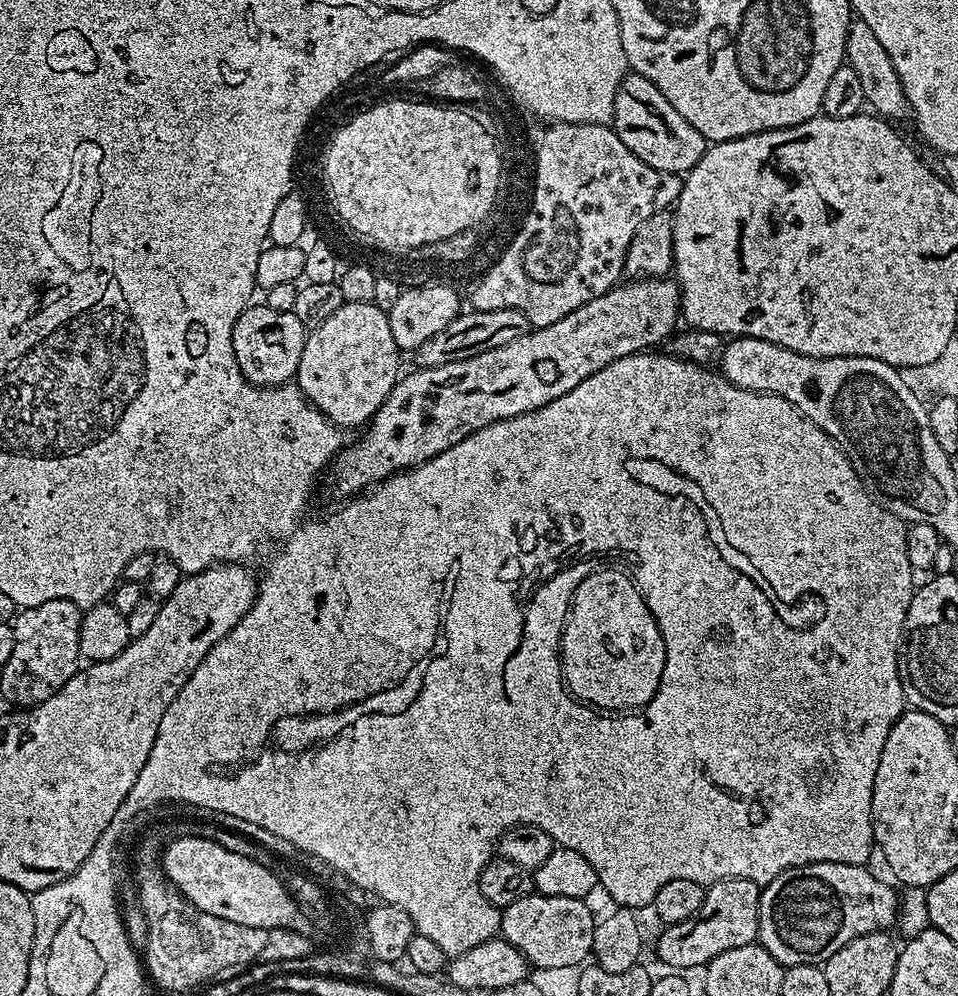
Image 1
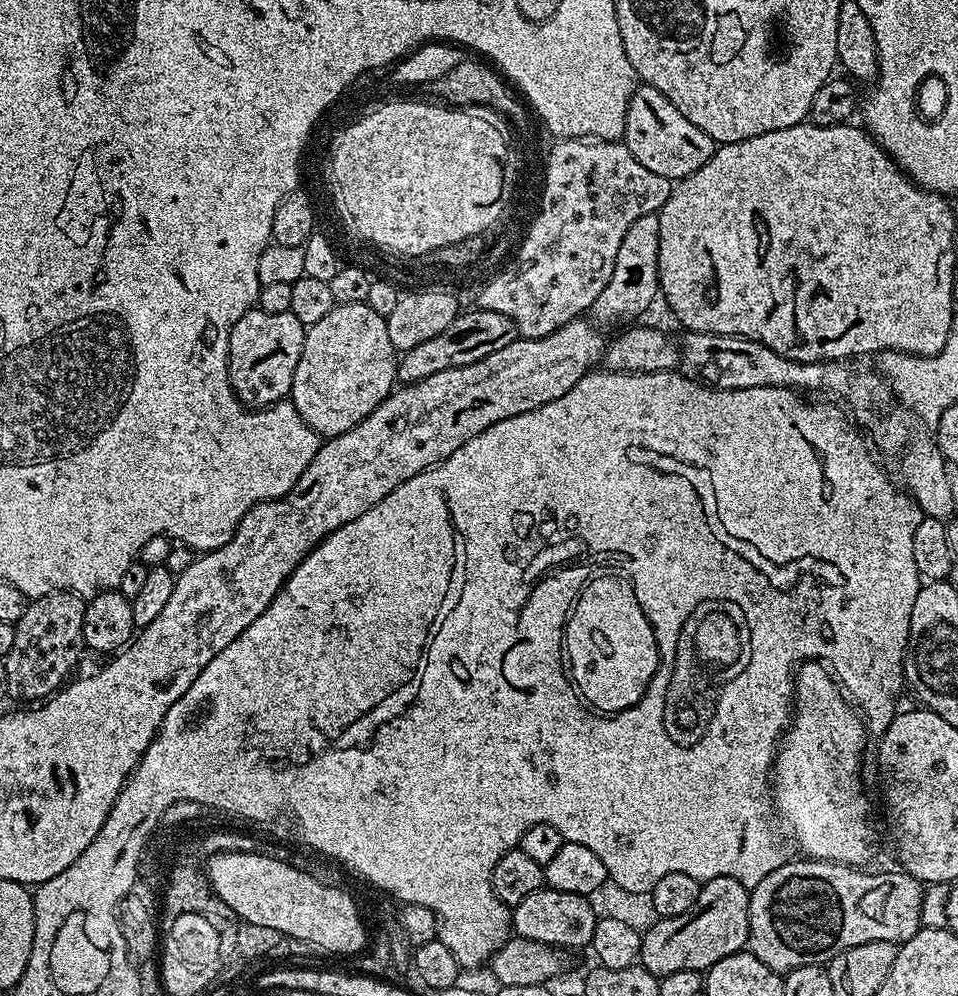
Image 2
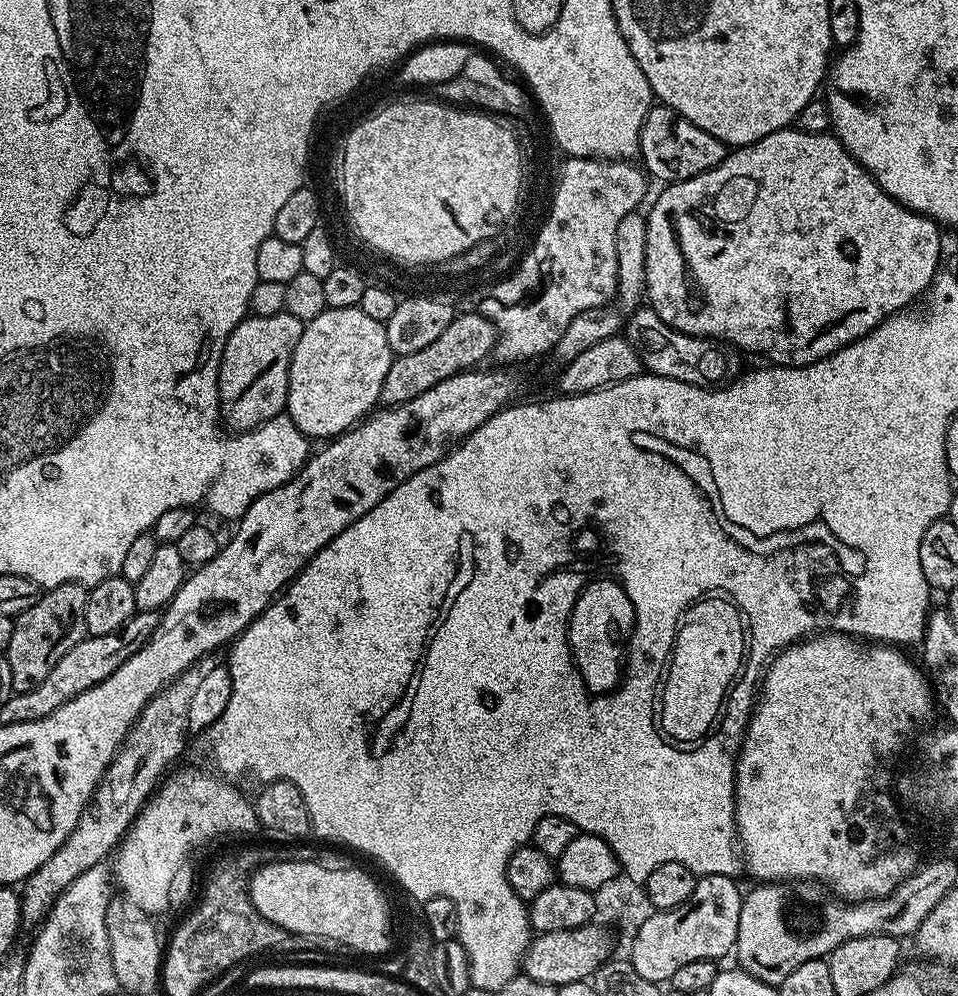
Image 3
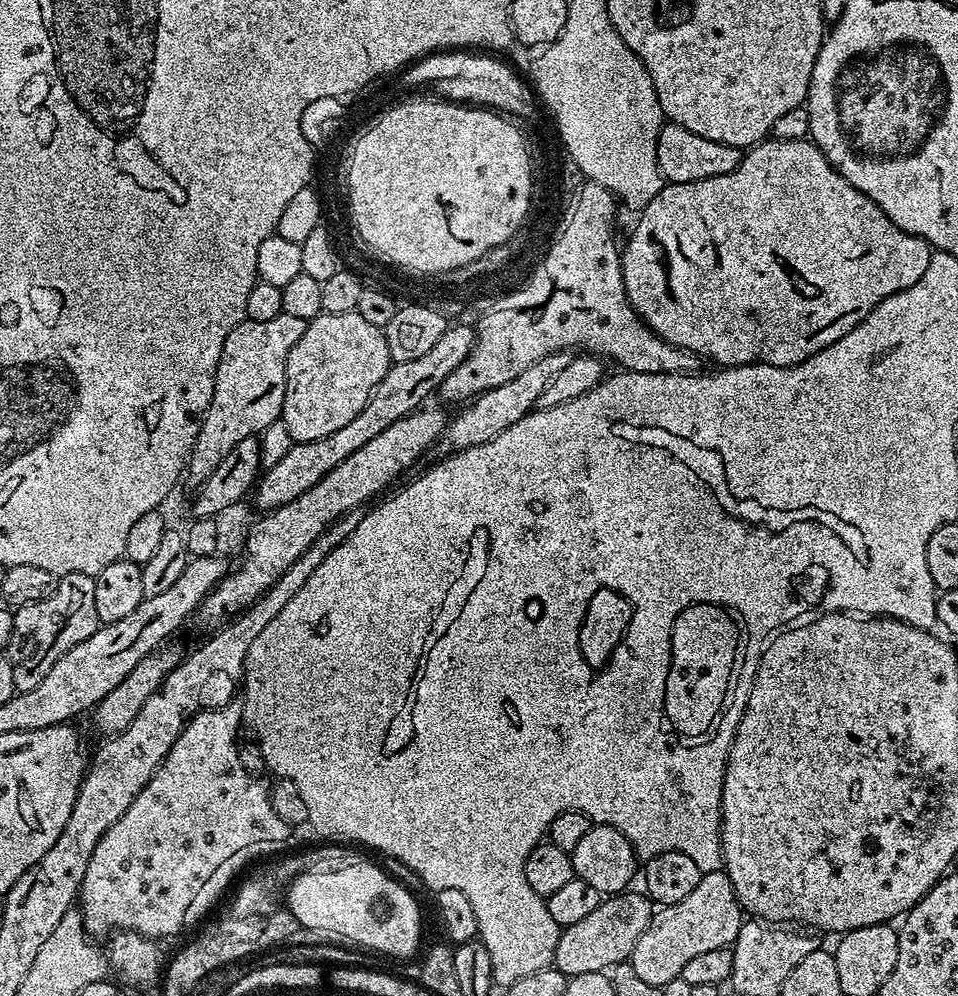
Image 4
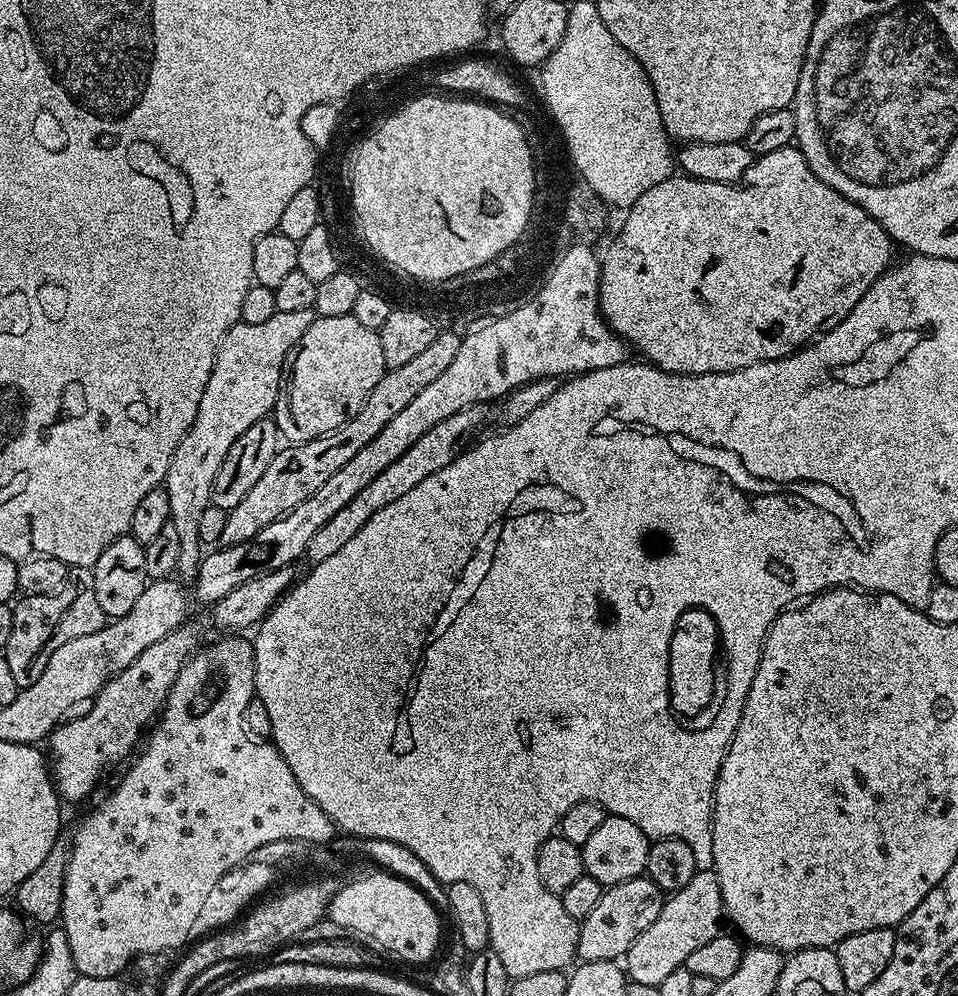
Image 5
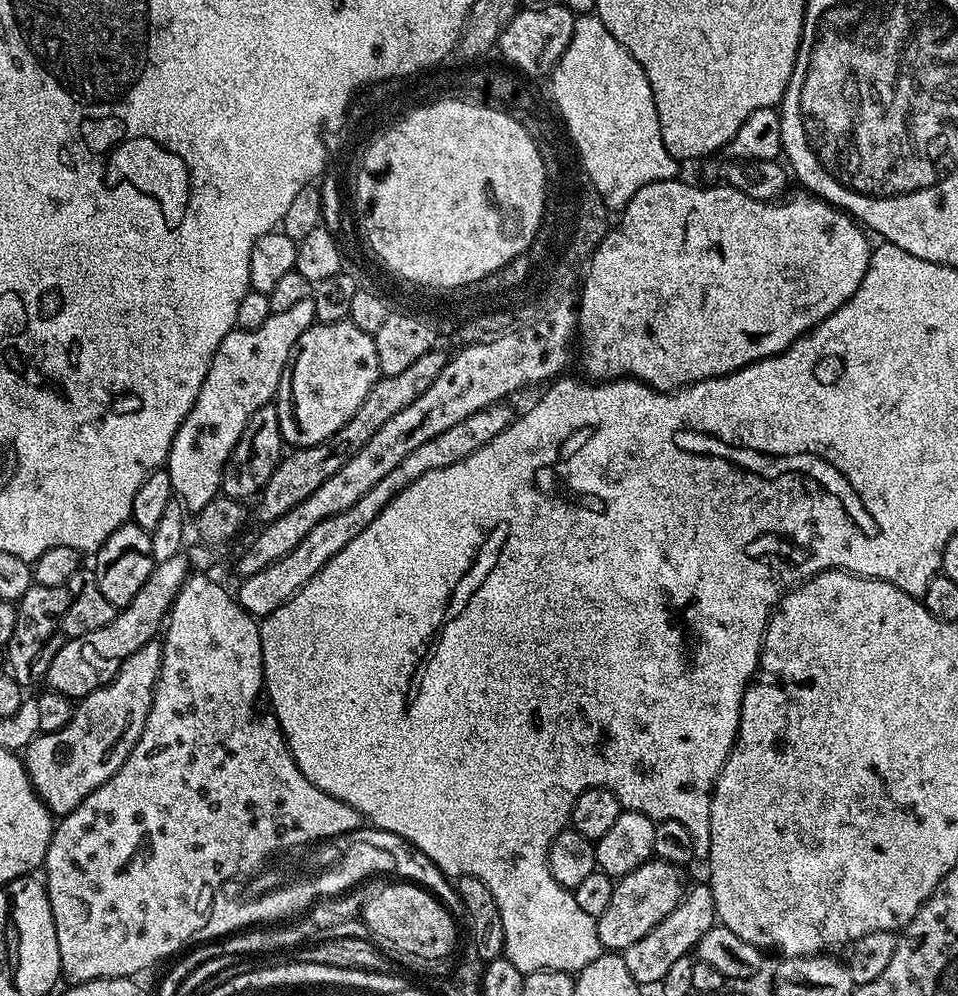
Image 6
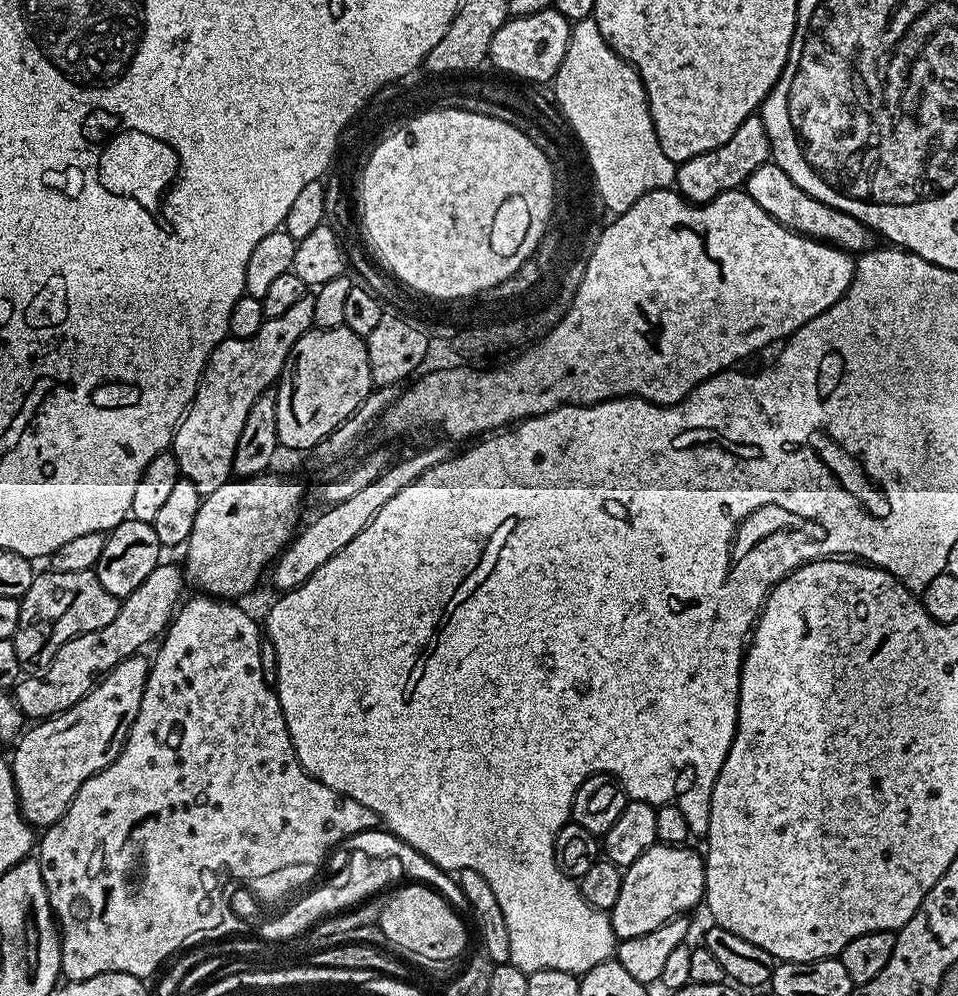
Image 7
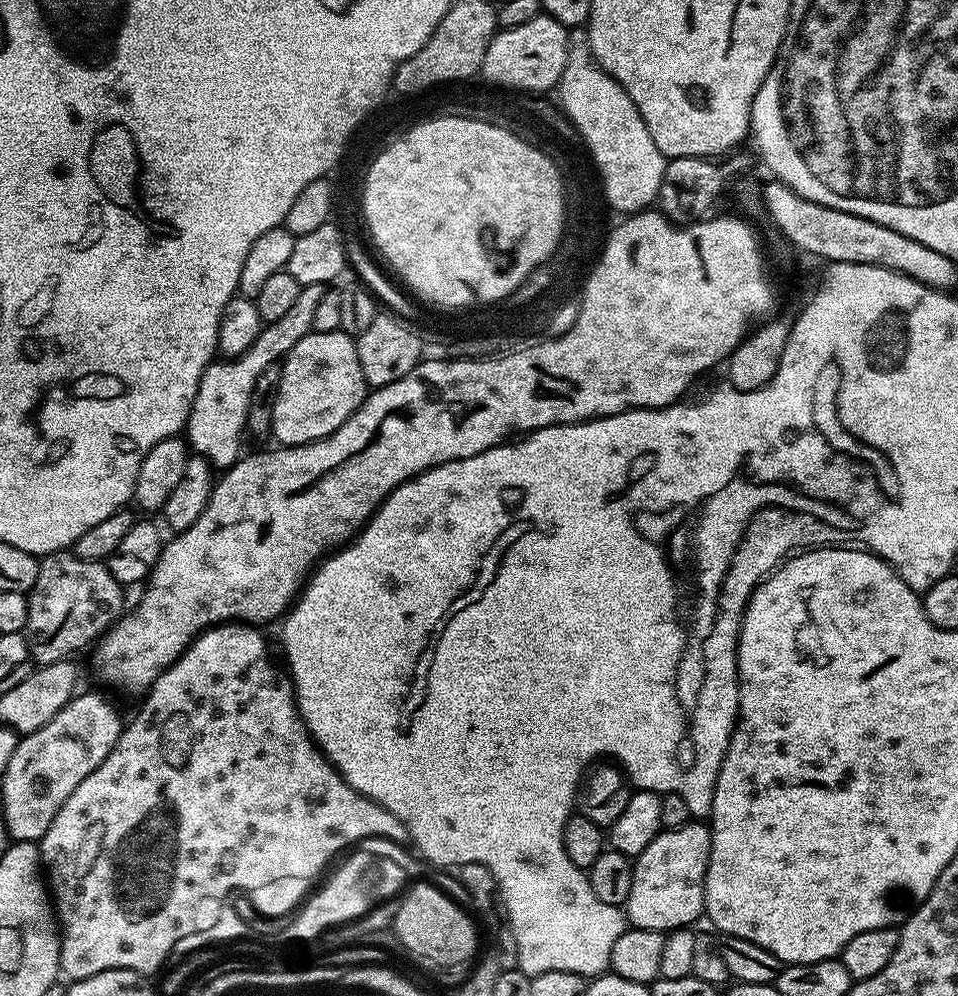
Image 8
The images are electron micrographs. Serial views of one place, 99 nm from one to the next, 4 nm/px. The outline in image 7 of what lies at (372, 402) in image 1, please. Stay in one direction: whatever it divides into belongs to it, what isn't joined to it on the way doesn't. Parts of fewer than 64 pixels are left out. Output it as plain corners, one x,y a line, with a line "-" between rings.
343,326
334,329
313,327
294,342
275,385
274,402
322,402
322,438
326,438
358,410
373,387
365,337

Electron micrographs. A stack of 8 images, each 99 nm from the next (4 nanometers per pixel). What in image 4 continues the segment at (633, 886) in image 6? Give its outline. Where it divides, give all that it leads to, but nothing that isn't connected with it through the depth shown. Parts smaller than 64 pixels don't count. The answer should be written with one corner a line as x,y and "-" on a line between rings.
625,890
615,896
601,899
587,918
574,922
574,926
563,929
554,950
552,964
563,976
607,973
616,964
631,961
634,946
652,920
654,905
643,891

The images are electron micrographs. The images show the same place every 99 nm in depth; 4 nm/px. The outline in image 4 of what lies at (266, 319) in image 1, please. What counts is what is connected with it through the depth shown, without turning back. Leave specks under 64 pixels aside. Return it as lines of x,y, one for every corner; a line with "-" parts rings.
280,312
278,318
266,322
245,319
226,338
222,358
216,367
214,394
210,406
200,420
200,429
188,453
186,480
199,486
214,470
218,462
242,442
242,438
259,437
264,429
280,420
282,402
286,394
286,362
290,350
302,338
308,321

